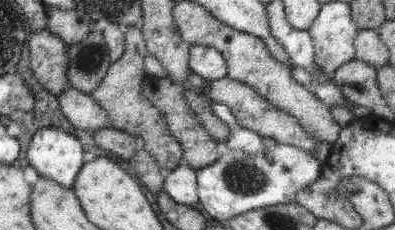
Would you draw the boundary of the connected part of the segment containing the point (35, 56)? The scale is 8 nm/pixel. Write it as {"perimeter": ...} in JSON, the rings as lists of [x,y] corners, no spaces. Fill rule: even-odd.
{"perimeter":[[[46,29],[33,32],[27,44],[29,50],[28,65],[32,75],[47,92],[58,97],[69,88],[66,78],[67,46],[57,35]]]}

